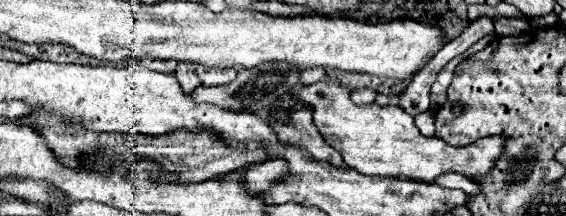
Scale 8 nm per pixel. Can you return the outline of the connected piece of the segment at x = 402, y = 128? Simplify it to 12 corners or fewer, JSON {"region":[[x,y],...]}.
{"region":[[320,80],[294,96],[362,174],[492,172],[506,136],[450,146],[400,106]]}

